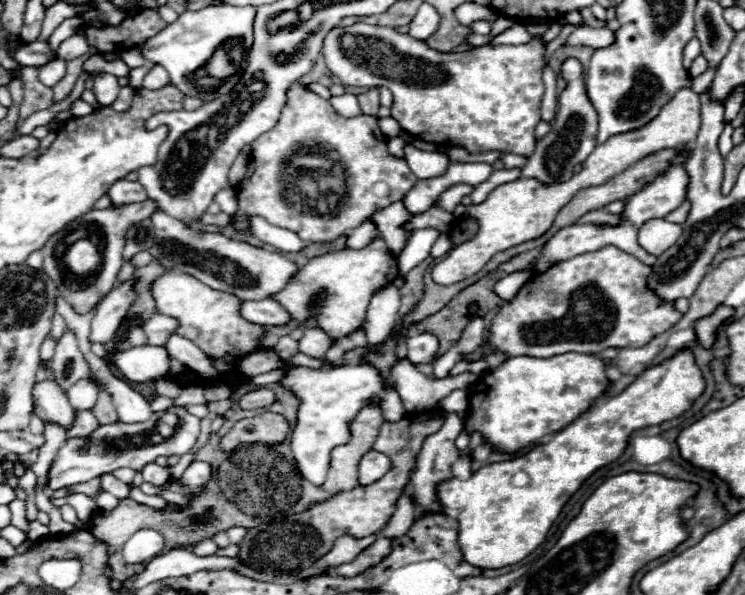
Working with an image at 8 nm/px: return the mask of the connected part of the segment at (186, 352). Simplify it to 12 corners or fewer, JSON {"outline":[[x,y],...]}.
{"outline":[[172,334],[166,348],[174,358],[216,376],[210,358],[194,342]]}

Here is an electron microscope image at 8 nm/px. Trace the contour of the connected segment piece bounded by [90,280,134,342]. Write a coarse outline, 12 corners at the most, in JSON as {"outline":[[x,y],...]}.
{"outline":[[132,280],[116,286],[92,318],[90,342],[108,342],[134,300]]}

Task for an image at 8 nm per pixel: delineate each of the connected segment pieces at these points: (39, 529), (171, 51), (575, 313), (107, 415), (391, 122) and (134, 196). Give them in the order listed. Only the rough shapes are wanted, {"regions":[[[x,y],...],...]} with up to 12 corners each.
{"regions":[[[34,520],[29,540],[34,543],[50,534],[48,526]],[[256,6],[186,10],[142,44],[188,96],[214,100],[192,74],[228,38],[252,46]],[[614,246],[532,276],[490,344],[512,356],[648,344],[682,314]],[[98,388],[92,414],[100,424],[118,420],[110,394]],[[380,118],[380,130],[388,138],[402,134],[394,118]],[[118,180],[110,190],[112,206],[146,200],[140,182]]]}

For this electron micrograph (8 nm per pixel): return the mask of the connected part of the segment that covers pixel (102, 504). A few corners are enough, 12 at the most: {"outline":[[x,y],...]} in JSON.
{"outline":[[110,492],[98,494],[100,510],[114,510],[118,498]]}

